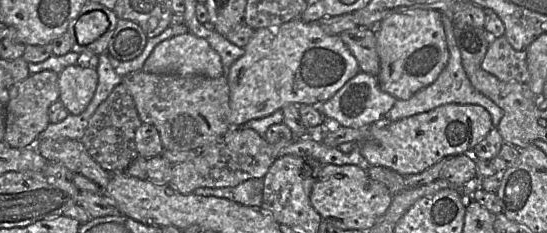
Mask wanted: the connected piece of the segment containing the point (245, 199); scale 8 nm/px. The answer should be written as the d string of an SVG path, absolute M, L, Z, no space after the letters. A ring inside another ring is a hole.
M248 179L234 187L198 188L193 193L203 196L225 198L244 206L261 208L263 198L263 179Z

